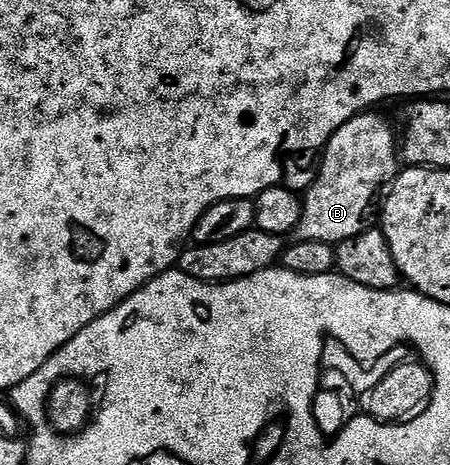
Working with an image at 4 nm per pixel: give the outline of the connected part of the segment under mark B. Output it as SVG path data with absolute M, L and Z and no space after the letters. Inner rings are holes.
M366 111L358 117L353 117L339 131L331 135L319 157L321 174L315 183L303 195L303 215L297 225L295 233L302 241L322 241L331 246L351 239L355 235L365 232L367 222L365 216L377 197L381 188L392 183L399 172L399 133L393 130L393 125L385 117L380 117L377 111Z

